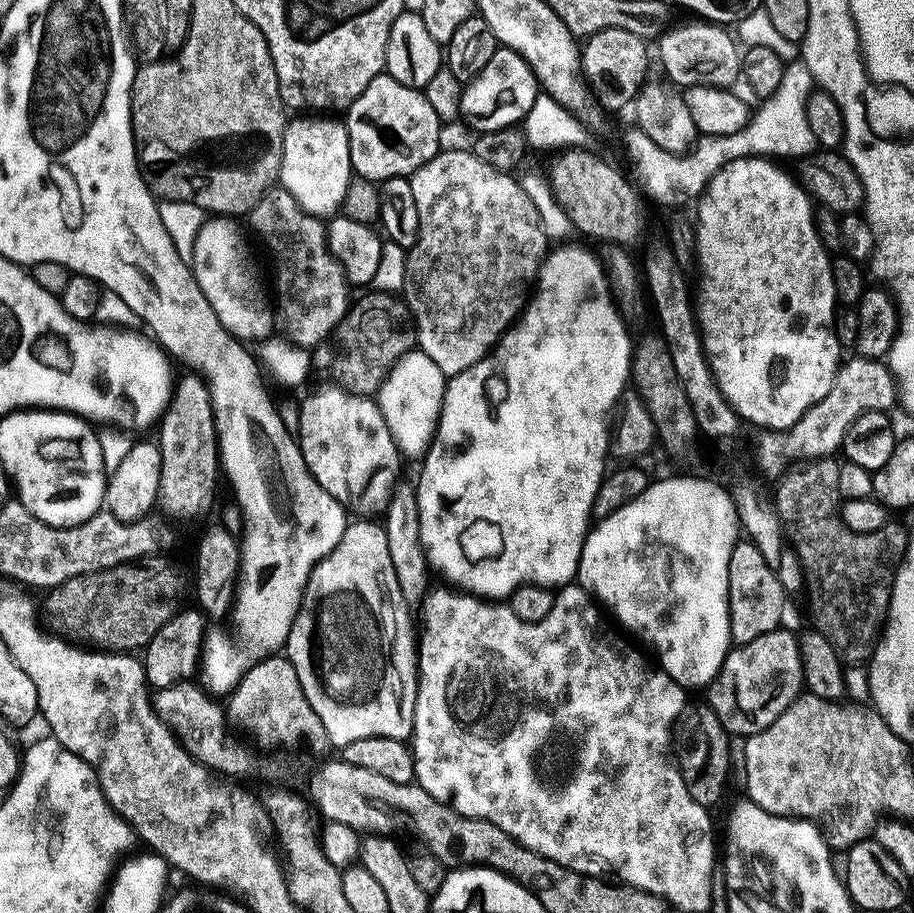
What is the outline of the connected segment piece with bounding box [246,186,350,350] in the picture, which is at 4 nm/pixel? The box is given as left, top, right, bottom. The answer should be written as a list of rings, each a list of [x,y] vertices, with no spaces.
[[[273,186],[264,193],[264,197],[261,198],[257,204],[252,208],[252,211],[248,213],[246,217],[246,223],[252,227],[252,232],[256,235],[256,240],[262,247],[268,251],[268,264],[272,267],[272,288],[270,284],[270,300],[274,305],[274,324],[278,329],[279,335],[283,339],[291,342],[293,345],[299,345],[307,350],[314,349],[315,344],[323,342],[327,336],[331,337],[335,333],[338,325],[345,323],[346,317],[350,312],[350,299],[348,300],[348,291],[350,291],[350,285],[348,282],[348,276],[344,272],[342,266],[336,261],[331,249],[328,248],[328,230],[325,221],[319,216],[311,216],[308,211],[305,210],[296,199],[289,194],[282,186]]]

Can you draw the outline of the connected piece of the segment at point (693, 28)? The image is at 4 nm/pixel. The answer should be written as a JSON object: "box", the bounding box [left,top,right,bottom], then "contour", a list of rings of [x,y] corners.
{"box":[659,22,741,90],"contour":[[[711,22],[696,23],[700,24],[680,24],[659,37],[660,64],[664,67],[665,74],[669,76],[667,79],[673,85],[685,88],[684,90],[698,87],[727,89],[735,80],[741,79],[741,49],[727,27]]]}

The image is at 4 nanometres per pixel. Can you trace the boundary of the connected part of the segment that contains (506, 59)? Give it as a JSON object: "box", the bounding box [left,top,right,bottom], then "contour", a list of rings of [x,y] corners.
{"box":[460,46,537,133],"contour":[[[500,46],[481,72],[464,84],[460,114],[470,121],[477,133],[510,128],[524,120],[534,106],[537,93],[536,76],[532,73],[531,66],[514,49]]]}

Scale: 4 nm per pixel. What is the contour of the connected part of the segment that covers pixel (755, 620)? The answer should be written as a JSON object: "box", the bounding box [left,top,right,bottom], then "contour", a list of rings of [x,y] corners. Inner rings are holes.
{"box":[728,538,786,644],"contour":[[[747,538],[737,539],[728,567],[728,621],[731,639],[736,644],[754,642],[754,638],[762,638],[762,634],[770,634],[770,630],[781,627],[784,599],[786,593],[782,582],[774,570],[770,570],[766,558],[762,558],[762,550],[758,550],[758,546],[754,546]]]}

